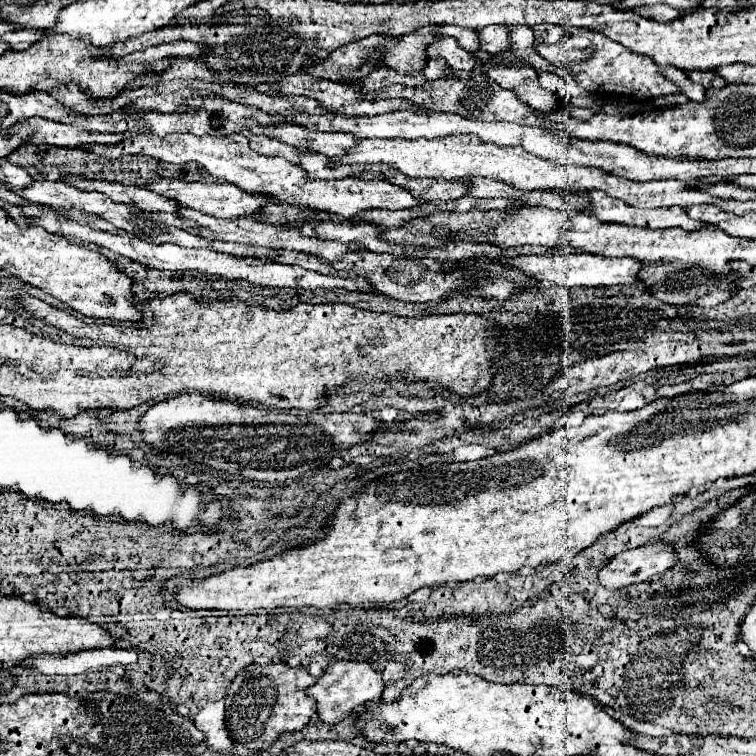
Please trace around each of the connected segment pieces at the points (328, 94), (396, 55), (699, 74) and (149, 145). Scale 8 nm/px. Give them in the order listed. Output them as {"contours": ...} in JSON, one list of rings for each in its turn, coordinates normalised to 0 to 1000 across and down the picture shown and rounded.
{"contours":[[[[392,97],[389,102],[376,102],[370,107],[370,120],[378,126],[413,128],[423,139],[434,142],[442,149],[452,149],[452,152],[508,152],[508,147],[532,147],[532,144],[534,147],[556,147],[556,144],[545,142],[545,136],[537,136],[537,131],[484,131],[481,118],[471,118],[460,110],[442,110],[442,107],[431,107],[431,104],[418,104],[413,99],[402,99],[402,97]]],[[[558,36],[548,44],[529,49],[529,54],[516,54],[508,60],[508,83],[524,89],[529,97],[548,97],[563,89],[566,73],[563,62],[577,52],[577,36]]],[[[915,94],[915,97],[910,97],[910,102],[921,110],[926,110],[931,118],[958,115],[960,112],[960,107],[955,102],[950,102],[944,94]]],[[[225,176],[220,181],[206,179],[183,179],[159,187],[156,192],[114,192],[111,197],[124,200],[135,208],[159,208],[159,205],[196,205],[212,213],[222,216],[249,216],[257,213],[265,221],[270,221],[278,231],[288,234],[291,239],[302,239],[315,245],[323,253],[333,255],[354,255],[370,269],[394,269],[405,274],[418,274],[426,279],[447,282],[458,290],[466,284],[481,279],[481,276],[542,276],[556,271],[556,263],[550,263],[545,255],[534,253],[532,247],[524,247],[513,239],[474,239],[471,234],[460,237],[413,237],[397,218],[386,218],[373,208],[349,208],[341,205],[336,197],[331,197],[328,181],[320,176],[307,176],[296,181],[259,181],[254,176]]]]}

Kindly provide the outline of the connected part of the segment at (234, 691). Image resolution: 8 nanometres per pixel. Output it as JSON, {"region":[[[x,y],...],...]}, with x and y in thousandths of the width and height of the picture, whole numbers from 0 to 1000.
{"region":[[[378,877],[339,880],[315,893],[304,906],[304,917],[299,919],[299,964],[307,980],[333,993],[352,993],[373,970],[397,967],[402,959],[407,959],[407,954],[418,943],[418,927],[410,925],[405,917],[405,911],[415,903],[418,898],[402,882],[384,882]]]}

